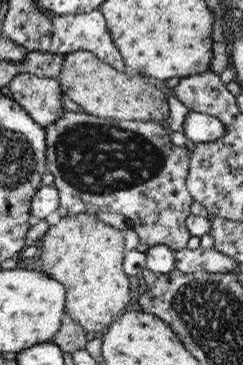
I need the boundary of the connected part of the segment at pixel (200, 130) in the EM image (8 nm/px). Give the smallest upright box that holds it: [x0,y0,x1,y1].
[181,109,224,144]

